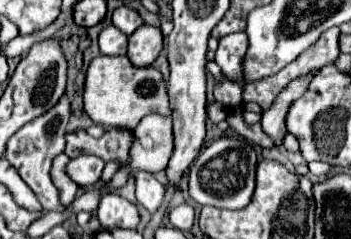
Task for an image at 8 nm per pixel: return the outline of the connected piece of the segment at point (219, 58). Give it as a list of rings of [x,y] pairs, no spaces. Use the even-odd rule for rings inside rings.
[[[232,33],[224,39],[220,39],[220,47],[216,49],[216,65],[222,69],[224,75],[228,75],[228,79],[232,81],[240,81],[242,73],[240,73],[240,63],[242,57],[248,49],[248,39],[246,33]]]

